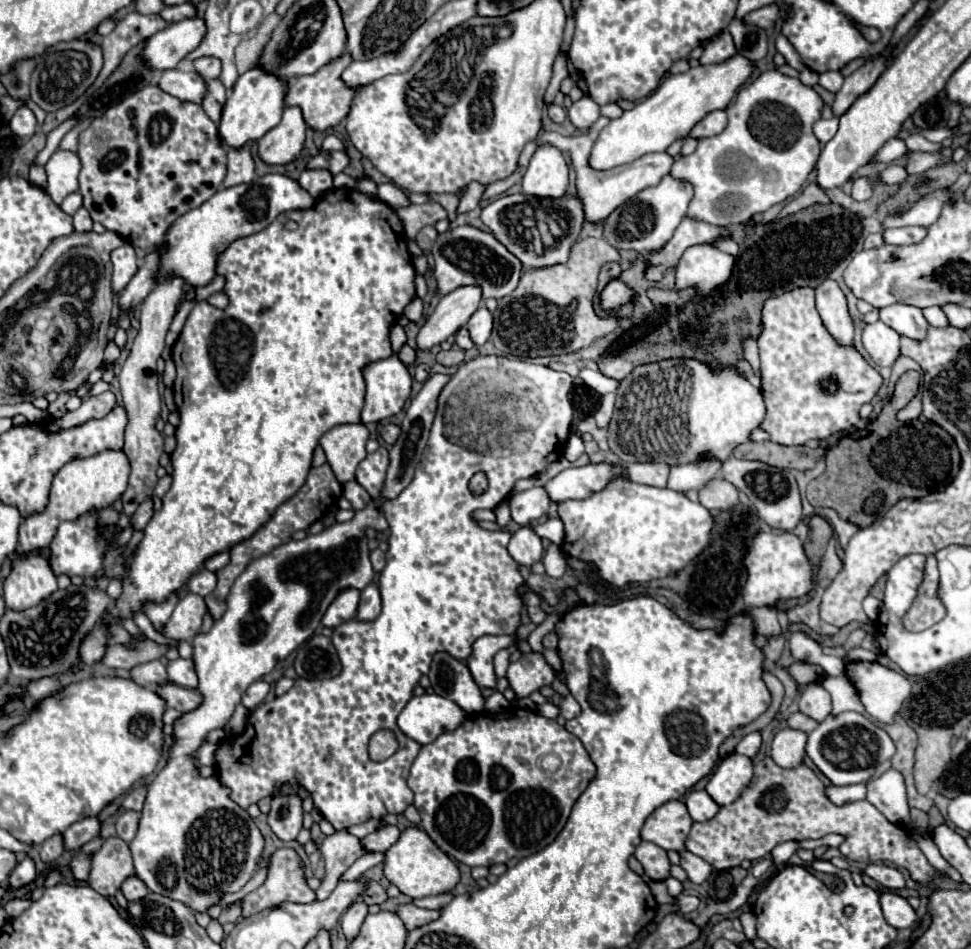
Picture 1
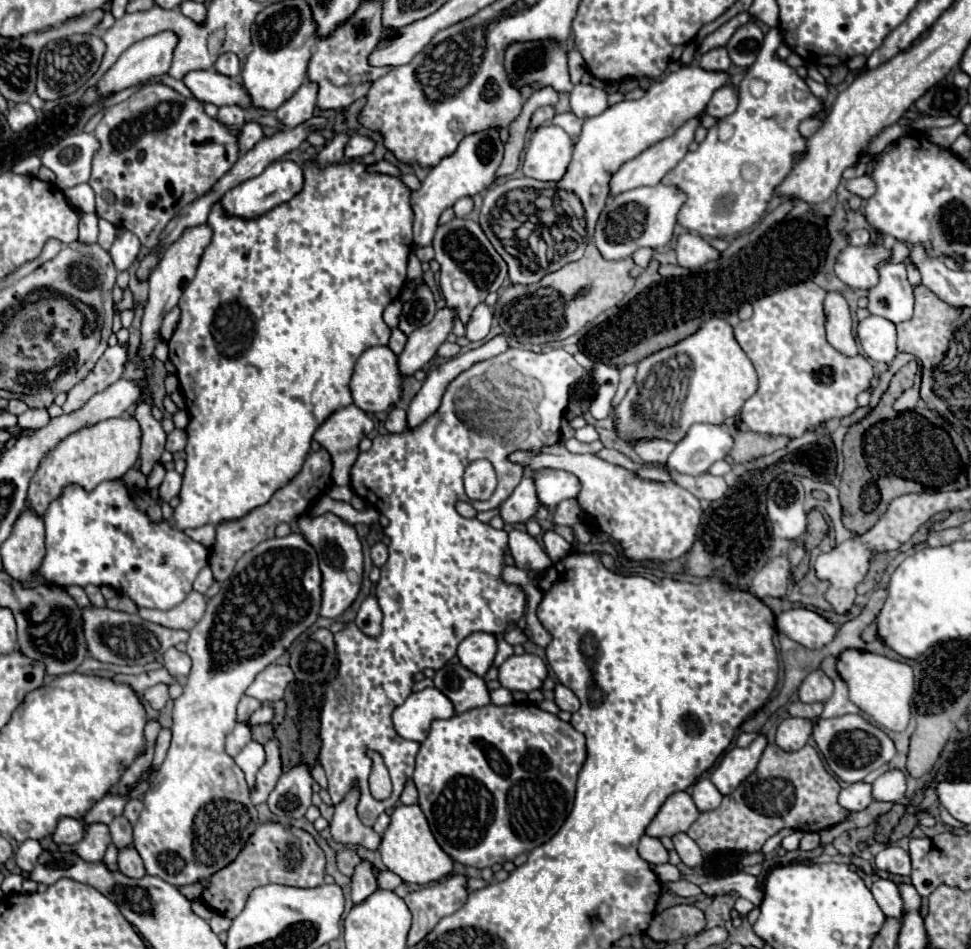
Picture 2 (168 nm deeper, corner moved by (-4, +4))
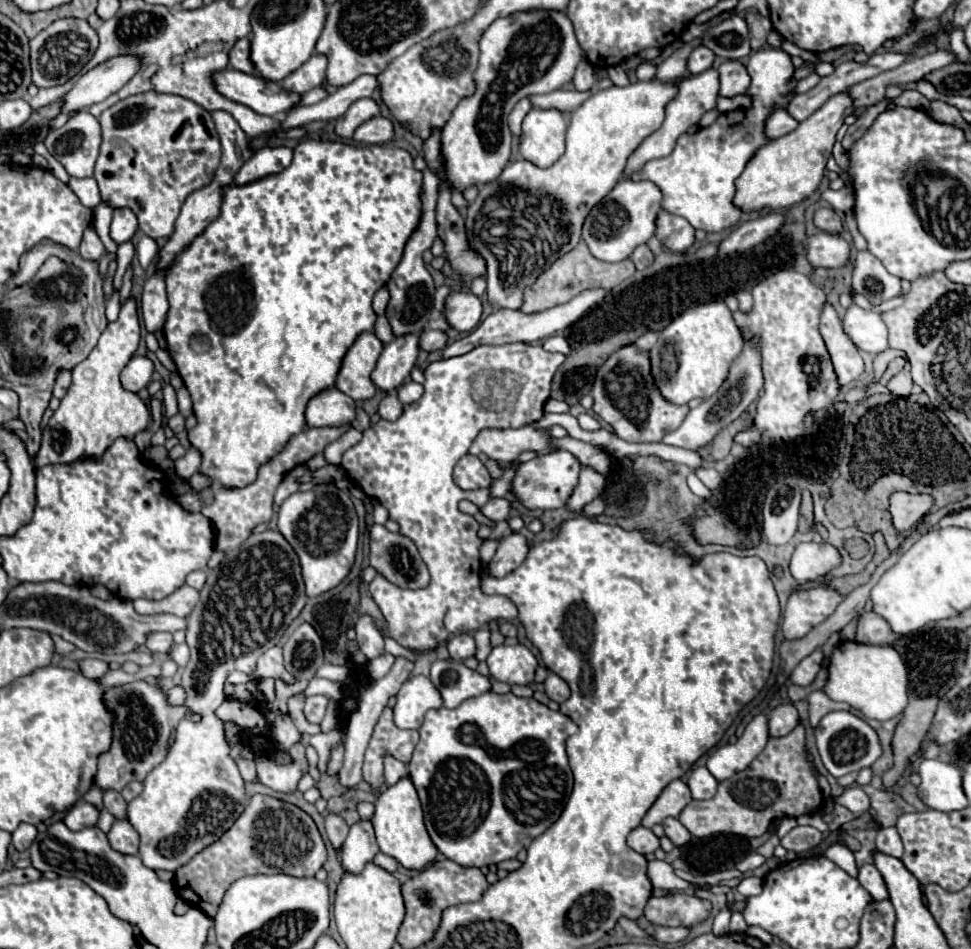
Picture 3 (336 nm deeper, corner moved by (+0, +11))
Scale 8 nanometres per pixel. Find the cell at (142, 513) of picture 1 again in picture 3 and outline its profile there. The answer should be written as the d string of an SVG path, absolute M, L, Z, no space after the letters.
M191 447L181 459L175 461L175 473L177 473L177 477L187 481L199 469L199 463L201 463L201 455Z

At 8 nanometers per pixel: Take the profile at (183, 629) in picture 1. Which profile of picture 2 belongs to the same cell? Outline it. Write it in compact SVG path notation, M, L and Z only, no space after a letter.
M191 592L181 604L173 606L171 610L139 608L141 618L175 630L191 630L201 620L203 612L205 612L205 596L199 592Z

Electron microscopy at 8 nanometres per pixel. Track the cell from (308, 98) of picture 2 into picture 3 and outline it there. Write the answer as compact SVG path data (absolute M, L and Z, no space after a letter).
M311 55L311 59L307 63L303 63L297 71L293 71L289 77L285 77L281 81L281 87L289 93L307 93L313 87L323 85L325 81L325 67L327 67L327 59L323 55Z

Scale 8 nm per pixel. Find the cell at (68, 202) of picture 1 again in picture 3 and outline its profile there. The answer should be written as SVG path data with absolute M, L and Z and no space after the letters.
M69 179L69 189L79 197L79 201L89 207L89 209L95 209L99 203L101 203L101 195L99 195L99 187L97 187L97 181L95 179Z

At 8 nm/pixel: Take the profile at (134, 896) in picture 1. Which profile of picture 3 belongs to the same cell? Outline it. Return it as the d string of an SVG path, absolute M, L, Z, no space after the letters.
M123 819L123 821L115 821L111 831L107 833L111 847L121 853L121 855L137 855L139 853L139 835L133 829L133 825Z

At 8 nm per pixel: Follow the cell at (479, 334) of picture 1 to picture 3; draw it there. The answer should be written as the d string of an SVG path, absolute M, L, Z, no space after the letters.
M453 291L445 301L445 317L457 331L471 331L481 321L481 301L473 293Z

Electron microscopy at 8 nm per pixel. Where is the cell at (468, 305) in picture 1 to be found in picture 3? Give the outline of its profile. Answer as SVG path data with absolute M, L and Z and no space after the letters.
M419 333L395 337L391 343L385 345L377 361L377 367L371 375L373 383L385 391L397 389L403 383L403 379L411 375L417 357L419 357Z

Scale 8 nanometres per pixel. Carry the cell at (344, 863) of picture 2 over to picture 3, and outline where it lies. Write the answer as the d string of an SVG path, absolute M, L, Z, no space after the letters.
M327 815L325 817L325 829L327 829L327 837L329 837L331 845L335 849L341 849L343 841L347 839L347 833L349 833L347 823L341 817L337 817L337 815Z

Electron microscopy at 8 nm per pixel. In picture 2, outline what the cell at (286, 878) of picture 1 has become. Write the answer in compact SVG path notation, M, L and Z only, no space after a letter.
M267 820L255 828L255 832L247 838L245 846L231 864L217 870L209 878L199 880L199 884L203 884L201 898L207 908L227 918L235 918L243 910L245 898L249 896L249 890L253 890L253 886L275 882L297 888L315 888L323 884L323 876L325 852L319 848L315 838L301 828Z

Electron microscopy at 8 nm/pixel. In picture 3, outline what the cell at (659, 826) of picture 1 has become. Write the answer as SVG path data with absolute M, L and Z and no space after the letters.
M675 779L657 797L657 801L653 803L653 807L643 817L643 823L641 825L643 827L653 827L655 823L663 823L667 817L679 817L679 813L691 801L693 801L693 797L689 793L689 787L681 779Z

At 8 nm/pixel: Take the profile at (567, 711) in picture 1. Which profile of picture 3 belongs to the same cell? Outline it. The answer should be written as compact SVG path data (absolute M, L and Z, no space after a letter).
M549 673L549 677L545 679L545 693L549 699L553 699L557 703L565 703L571 695L569 685L561 677L557 677L555 673Z

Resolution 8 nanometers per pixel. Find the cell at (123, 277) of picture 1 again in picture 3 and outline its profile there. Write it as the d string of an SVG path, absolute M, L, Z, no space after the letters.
M115 209L113 211L113 221L111 221L111 239L121 245L125 241L131 241L131 237L137 231L137 217L133 215L131 209Z

